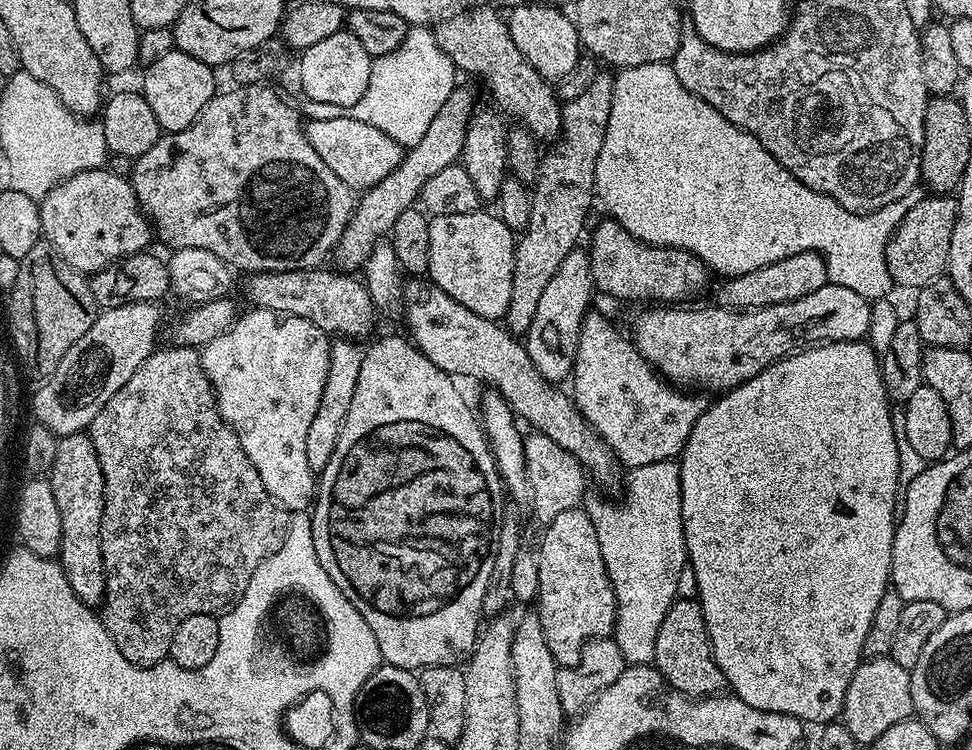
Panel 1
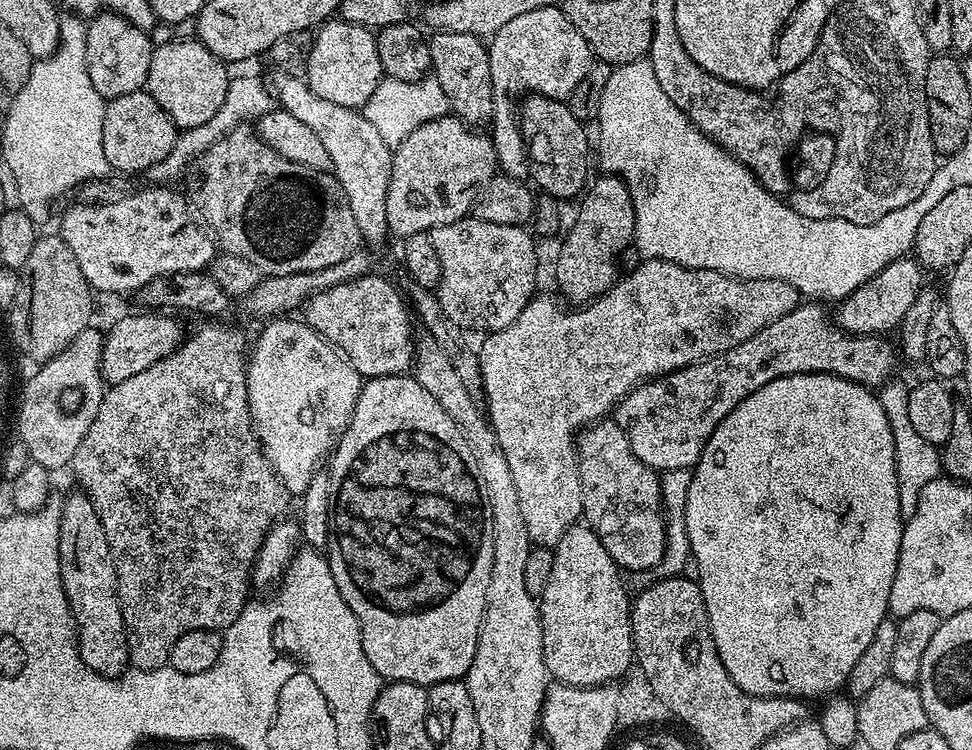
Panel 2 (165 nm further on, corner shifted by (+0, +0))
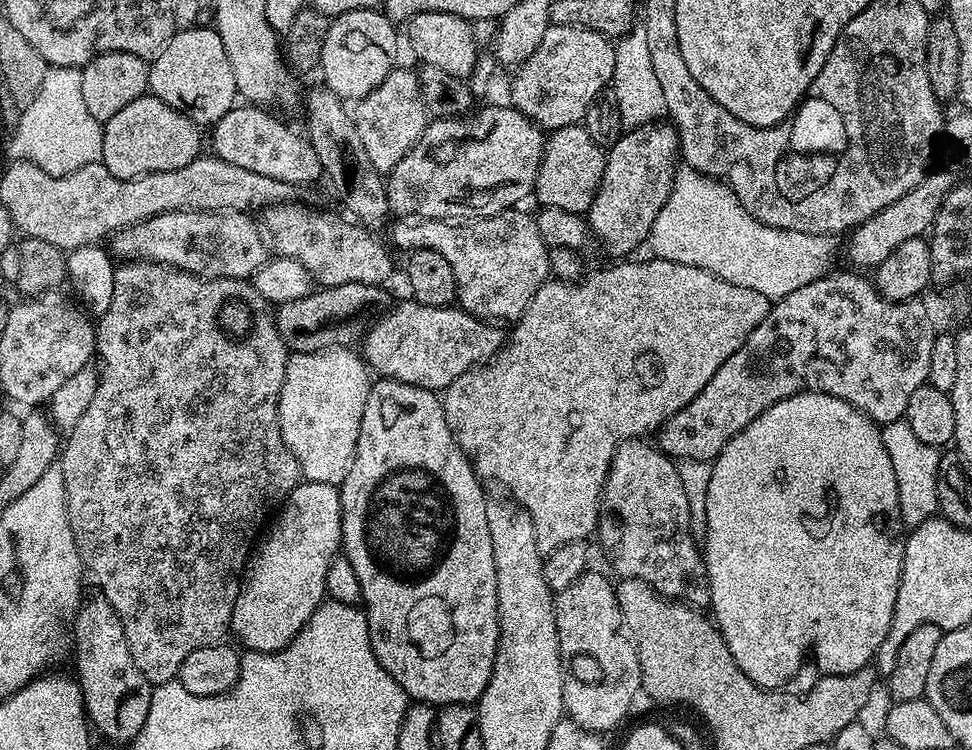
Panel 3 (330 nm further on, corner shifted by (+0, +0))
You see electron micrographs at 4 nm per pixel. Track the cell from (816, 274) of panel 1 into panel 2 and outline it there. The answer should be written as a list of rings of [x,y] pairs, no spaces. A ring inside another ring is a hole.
[[[644,260],[637,263],[627,275],[625,280],[624,277],[617,279],[610,291],[597,296],[595,300],[583,306],[565,306],[555,295],[554,297],[533,295],[532,301],[522,310],[522,314],[518,314],[518,318],[514,318],[514,322],[510,322],[510,326],[497,332],[487,333],[480,346],[480,373],[484,383],[482,400],[486,405],[486,419],[498,438],[498,446],[502,446],[502,454],[506,454],[506,462],[510,462],[510,474],[514,474],[514,486],[518,486],[518,502],[522,506],[522,518],[526,518],[528,537],[532,539],[533,545],[542,548],[552,548],[560,541],[562,534],[566,534],[566,530],[570,530],[570,526],[577,523],[584,514],[582,482],[578,482],[578,462],[576,461],[576,438],[581,430],[607,417],[619,404],[621,398],[639,384],[646,384],[649,380],[655,380],[657,376],[665,376],[688,368],[697,360],[708,360],[720,352],[734,350],[734,346],[746,342],[746,338],[754,338],[754,334],[770,326],[770,322],[778,322],[782,314],[790,314],[790,310],[794,310],[802,300],[800,292],[794,286],[790,286],[790,282],[738,280],[734,276],[724,276],[721,272],[714,270],[687,268],[665,260]]]

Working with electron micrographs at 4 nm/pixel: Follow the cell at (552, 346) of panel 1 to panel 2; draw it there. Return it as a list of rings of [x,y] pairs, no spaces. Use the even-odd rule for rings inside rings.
[[[600,174],[595,180],[596,177],[587,185],[579,201],[576,221],[568,233],[563,233],[564,241],[556,256],[559,295],[576,306],[583,306],[611,290],[618,279],[618,258],[623,257],[633,243],[634,202],[630,198],[630,190],[619,176]]]

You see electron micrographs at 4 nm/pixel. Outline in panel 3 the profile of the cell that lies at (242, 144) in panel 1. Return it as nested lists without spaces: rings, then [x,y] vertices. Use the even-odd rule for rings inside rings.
[[[297,202],[271,204],[263,209],[262,228],[271,247],[281,256],[295,256],[317,285],[337,288],[346,282],[387,285],[392,276],[392,256],[367,228],[351,219],[343,220],[320,208],[307,208]]]

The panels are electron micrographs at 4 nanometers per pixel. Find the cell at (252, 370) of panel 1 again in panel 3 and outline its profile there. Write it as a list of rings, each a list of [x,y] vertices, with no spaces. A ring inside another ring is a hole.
[[[341,346],[323,352],[292,352],[288,357],[286,378],[282,382],[278,402],[278,422],[284,444],[294,454],[304,480],[338,486],[346,478],[352,457],[356,455],[356,443],[370,387],[370,372],[365,361],[352,351],[351,347]]]

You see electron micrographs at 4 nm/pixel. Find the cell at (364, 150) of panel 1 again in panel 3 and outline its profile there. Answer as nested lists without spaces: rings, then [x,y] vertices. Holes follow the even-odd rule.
[[[260,106],[229,108],[211,129],[211,151],[226,162],[234,162],[234,166],[243,166],[246,170],[254,170],[254,174],[266,174],[266,178],[278,178],[278,182],[293,186],[321,179],[324,167],[318,162],[318,154],[307,135],[300,133],[299,136],[290,125],[268,112],[271,111]]]

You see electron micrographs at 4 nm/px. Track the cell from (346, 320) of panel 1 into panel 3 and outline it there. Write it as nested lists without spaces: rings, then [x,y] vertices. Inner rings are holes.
[[[411,298],[395,304],[362,337],[363,359],[377,377],[439,393],[448,388],[454,378],[488,363],[506,343],[505,333],[500,333],[495,323],[479,320],[459,306],[426,306]]]

